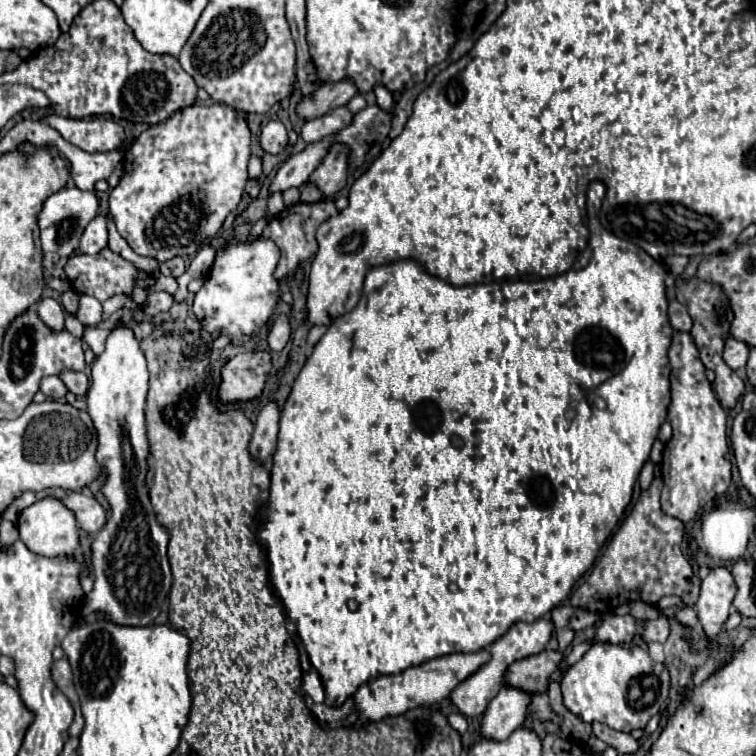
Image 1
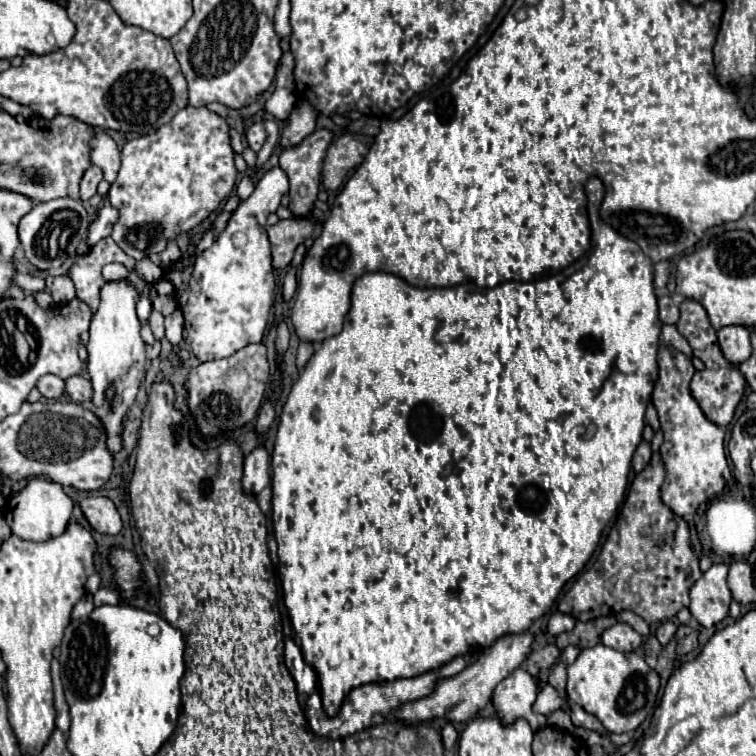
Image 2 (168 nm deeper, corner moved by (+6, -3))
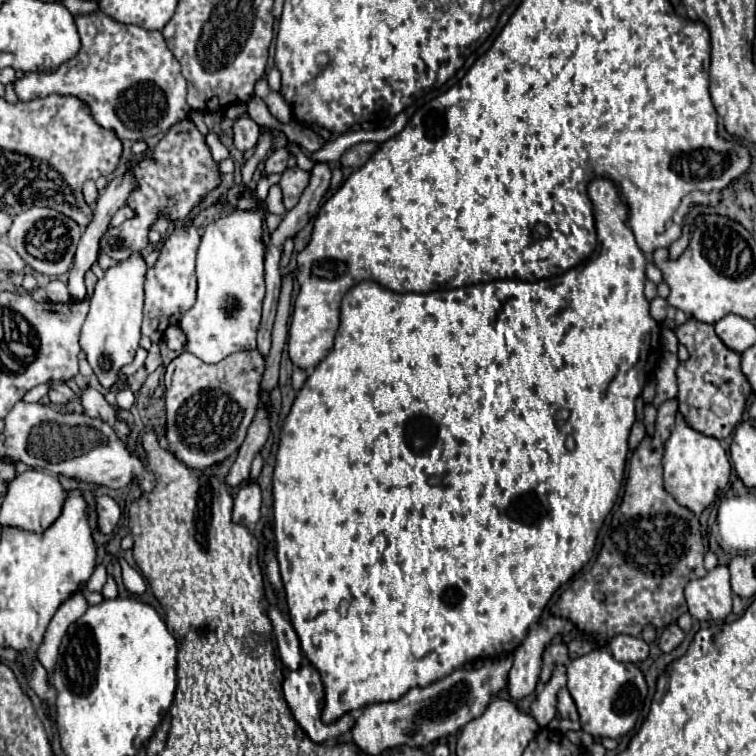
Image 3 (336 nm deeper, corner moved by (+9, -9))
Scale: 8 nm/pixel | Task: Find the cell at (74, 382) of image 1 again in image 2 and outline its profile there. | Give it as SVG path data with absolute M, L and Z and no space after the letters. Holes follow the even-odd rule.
M71 376L65 380L65 392L71 396L73 402L85 402L85 400L91 400L91 384L89 380L85 380L83 376Z

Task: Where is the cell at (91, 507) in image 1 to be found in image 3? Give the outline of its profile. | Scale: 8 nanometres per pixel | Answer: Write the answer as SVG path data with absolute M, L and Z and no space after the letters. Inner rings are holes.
M100 496L96 510L98 510L98 528L100 528L100 532L110 534L120 520L120 514L122 514L120 506L110 496Z

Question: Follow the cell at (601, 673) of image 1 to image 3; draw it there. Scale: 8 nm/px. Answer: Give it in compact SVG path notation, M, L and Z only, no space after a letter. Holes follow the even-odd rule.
M592 650L590 654L574 658L568 664L568 692L576 702L584 732L602 738L620 738L634 728L648 688L642 672L634 664L614 660L608 650Z

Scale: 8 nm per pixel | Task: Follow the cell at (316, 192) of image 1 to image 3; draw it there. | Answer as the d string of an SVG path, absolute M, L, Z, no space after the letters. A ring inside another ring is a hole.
M290 168L282 174L280 188L282 188L282 194L284 194L286 210L290 210L298 204L304 188L308 186L308 180L310 180L310 172L302 172L300 168Z

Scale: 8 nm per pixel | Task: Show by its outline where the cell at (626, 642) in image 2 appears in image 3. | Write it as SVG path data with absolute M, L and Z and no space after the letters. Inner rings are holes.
M620 634L620 636L612 638L608 648L618 662L636 664L636 662L642 662L648 658L648 644L642 638L634 638L634 636Z

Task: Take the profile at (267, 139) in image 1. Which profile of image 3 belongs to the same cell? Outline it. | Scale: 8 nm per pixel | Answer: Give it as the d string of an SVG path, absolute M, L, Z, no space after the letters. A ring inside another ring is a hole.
M240 116L238 120L234 120L234 126L232 126L232 140L234 140L234 146L238 150L248 150L248 148L254 148L256 142L258 142L258 136L260 136L260 126L248 118L248 116Z

